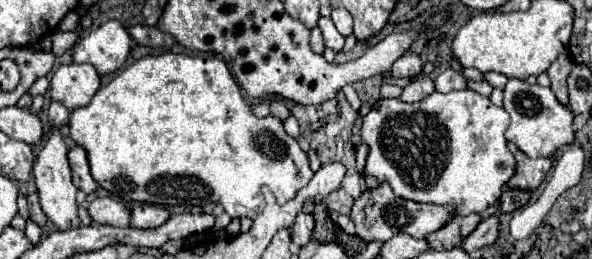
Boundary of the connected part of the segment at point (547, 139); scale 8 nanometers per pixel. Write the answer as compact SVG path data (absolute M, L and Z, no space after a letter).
M510 79L504 89L504 109L512 117L510 127L506 129L506 139L512 141L520 151L528 157L550 157L564 145L574 141L572 129L572 111L570 107L562 105L550 87L530 85L522 79Z

